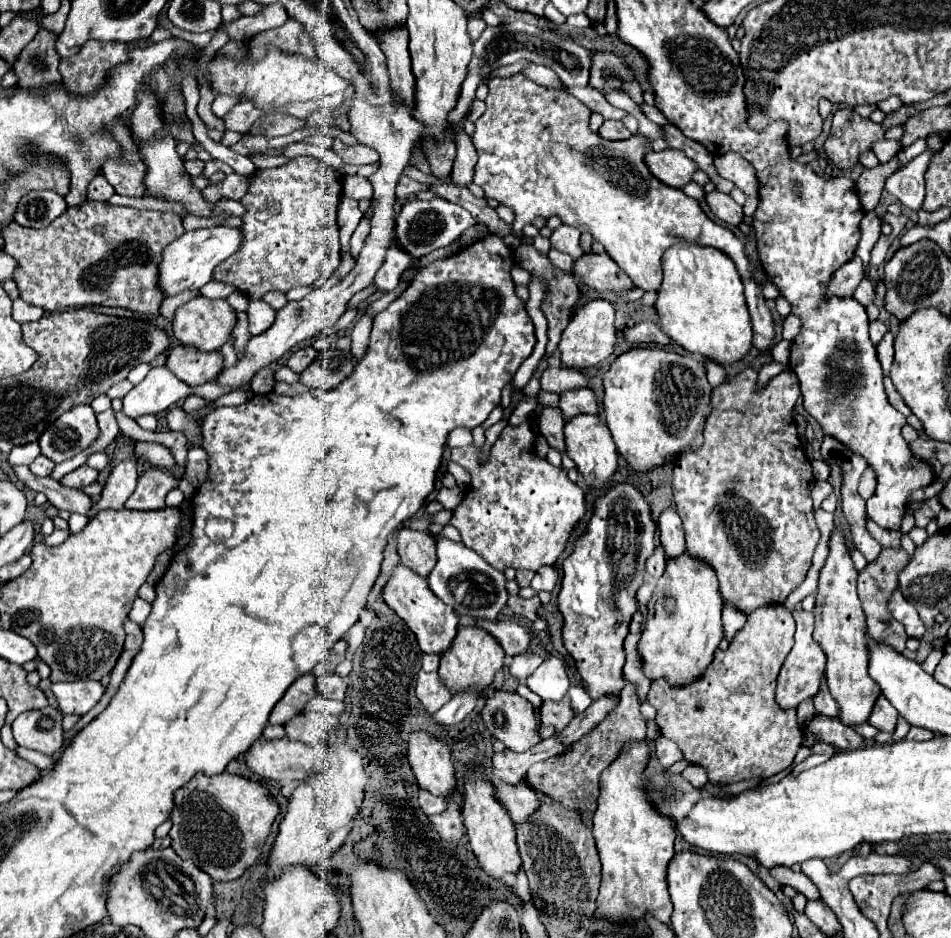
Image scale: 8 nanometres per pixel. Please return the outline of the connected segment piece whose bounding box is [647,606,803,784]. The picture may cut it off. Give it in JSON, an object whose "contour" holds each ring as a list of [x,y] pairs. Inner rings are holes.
{"contour":[[[767,606],[755,610],[745,622],[743,630],[735,636],[729,650],[717,650],[713,662],[707,666],[705,676],[683,688],[667,688],[661,680],[651,682],[647,702],[657,710],[657,726],[661,736],[677,742],[683,756],[691,764],[707,770],[711,782],[733,784],[749,778],[771,778],[793,764],[801,746],[803,732],[797,726],[797,712],[791,708],[783,712],[775,704],[775,680],[787,654],[791,652],[795,634],[793,614],[785,606]]]}

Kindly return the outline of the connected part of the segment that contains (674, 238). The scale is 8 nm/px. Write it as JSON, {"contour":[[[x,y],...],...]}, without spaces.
{"contour":[[[515,74],[509,78],[499,78],[499,76],[491,78],[485,104],[487,110],[475,122],[475,132],[471,136],[479,156],[475,164],[473,182],[483,188],[487,198],[499,200],[501,204],[513,208],[515,230],[521,230],[525,224],[531,224],[533,218],[541,216],[547,220],[549,216],[557,214],[563,218],[565,224],[575,226],[581,232],[589,232],[597,242],[601,242],[607,254],[617,262],[617,266],[633,280],[635,288],[655,290],[655,292],[659,290],[663,280],[661,256],[669,246],[673,246],[675,242],[687,242],[687,244],[717,248],[735,262],[735,268],[745,286],[745,298],[753,322],[753,334],[755,334],[753,336],[755,348],[767,352],[773,346],[773,338],[775,338],[773,316],[765,304],[759,282],[749,270],[749,258],[743,250],[743,244],[737,240],[733,232],[709,220],[703,214],[697,200],[685,196],[683,190],[669,188],[667,184],[651,176],[649,168],[645,168],[641,160],[643,152],[647,152],[643,138],[631,136],[629,140],[623,142],[603,140],[599,134],[593,134],[589,130],[591,110],[583,102],[579,102],[565,90],[543,88],[531,82],[525,74]]]}

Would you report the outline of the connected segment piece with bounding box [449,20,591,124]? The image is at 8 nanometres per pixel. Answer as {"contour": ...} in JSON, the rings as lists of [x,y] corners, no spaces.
{"contour":[[[515,20],[515,22],[505,22],[501,26],[495,28],[485,28],[483,34],[479,36],[479,40],[473,42],[473,56],[469,62],[469,72],[467,78],[463,82],[461,88],[461,96],[457,102],[457,108],[453,108],[453,112],[449,114],[449,122],[463,122],[467,108],[471,106],[471,102],[475,100],[475,90],[477,86],[497,68],[513,64],[517,60],[529,60],[533,64],[543,64],[549,66],[565,86],[587,86],[589,82],[589,70],[591,70],[591,52],[583,46],[579,46],[577,42],[573,42],[571,38],[561,38],[549,30],[543,30],[539,26],[531,26],[525,24],[523,20]]]}

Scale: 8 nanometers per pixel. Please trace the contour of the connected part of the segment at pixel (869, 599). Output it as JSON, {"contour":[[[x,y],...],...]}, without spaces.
{"contour":[[[883,548],[883,552],[879,554],[879,560],[875,564],[867,564],[867,568],[863,572],[859,572],[859,598],[863,602],[863,610],[865,610],[865,616],[869,622],[867,632],[873,640],[891,646],[897,652],[905,650],[907,634],[905,634],[903,624],[893,620],[885,606],[897,588],[897,574],[899,574],[899,570],[903,570],[907,566],[907,562],[909,562],[909,554],[903,548]]]}

